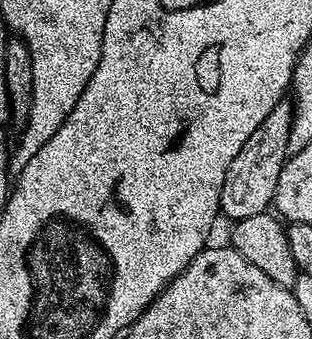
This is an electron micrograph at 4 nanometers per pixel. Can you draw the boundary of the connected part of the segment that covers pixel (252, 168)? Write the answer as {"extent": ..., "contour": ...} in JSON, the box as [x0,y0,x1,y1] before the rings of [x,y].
{"extent":[220,100,295,220],"contour":[[[282,100],[275,108],[271,108],[271,116],[251,132],[247,144],[243,144],[239,156],[231,160],[231,168],[227,168],[227,180],[223,180],[220,213],[229,220],[255,216],[266,213],[273,206],[275,188],[279,184],[279,172],[285,167],[285,159],[289,154],[289,133],[295,117],[295,106],[292,101]]]}

